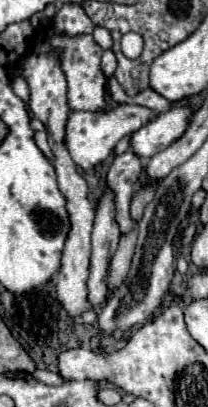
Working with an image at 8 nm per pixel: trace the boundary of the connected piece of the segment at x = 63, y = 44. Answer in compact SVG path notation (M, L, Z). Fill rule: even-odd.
M81 34L75 38L55 36L51 46L61 48L61 66L67 76L67 84L69 84L69 94L67 94L69 108L71 110L91 110L91 112L105 110L107 78L103 76L103 70L101 70L103 48L99 48L99 44L95 44L93 36L89 36L89 34Z

